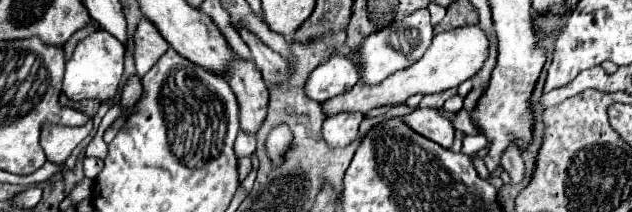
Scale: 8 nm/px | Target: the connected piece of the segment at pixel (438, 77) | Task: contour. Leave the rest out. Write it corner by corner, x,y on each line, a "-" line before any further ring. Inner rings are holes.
463,26
451,32
437,34
433,38
431,48
425,52
425,56
409,66
407,70
399,70
387,80
383,80
377,86
365,86
365,84
355,84
349,92
339,94
333,100
327,100
323,104
323,110
327,116
339,114
339,112
361,112
367,114
371,108
387,106
387,104
403,104
409,96
413,94
437,94
447,88
457,88
465,80
471,80
483,66
483,62
489,56
489,38
479,26

